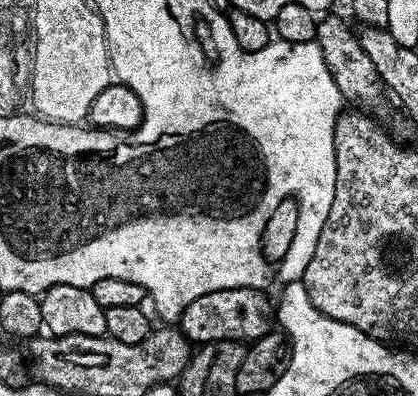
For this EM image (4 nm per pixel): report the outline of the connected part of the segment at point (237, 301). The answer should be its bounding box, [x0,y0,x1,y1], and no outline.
[180,288,272,346]

